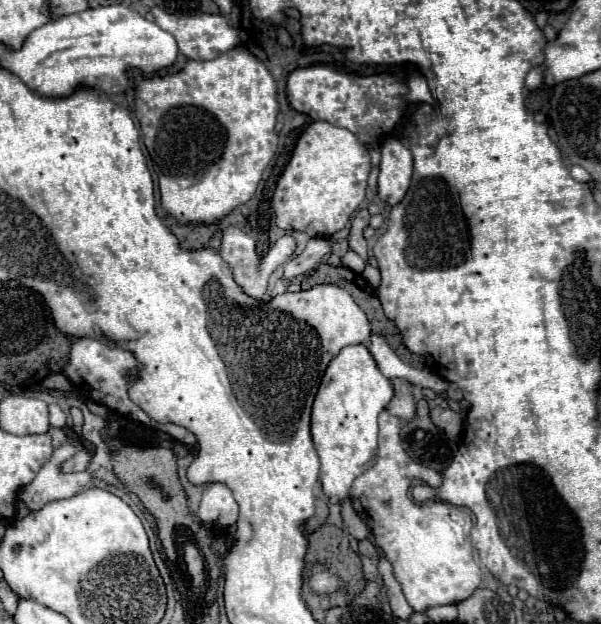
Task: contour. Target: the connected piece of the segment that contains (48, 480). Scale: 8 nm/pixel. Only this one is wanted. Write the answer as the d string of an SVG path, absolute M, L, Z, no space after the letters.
M68 443L54 449L52 459L40 469L40 473L34 477L34 481L30 485L26 485L20 495L20 501L24 501L28 509L42 509L50 501L68 499L88 485L90 475L86 471L64 473L60 469L60 465L64 461L68 461L78 449L80 447L72 447Z

